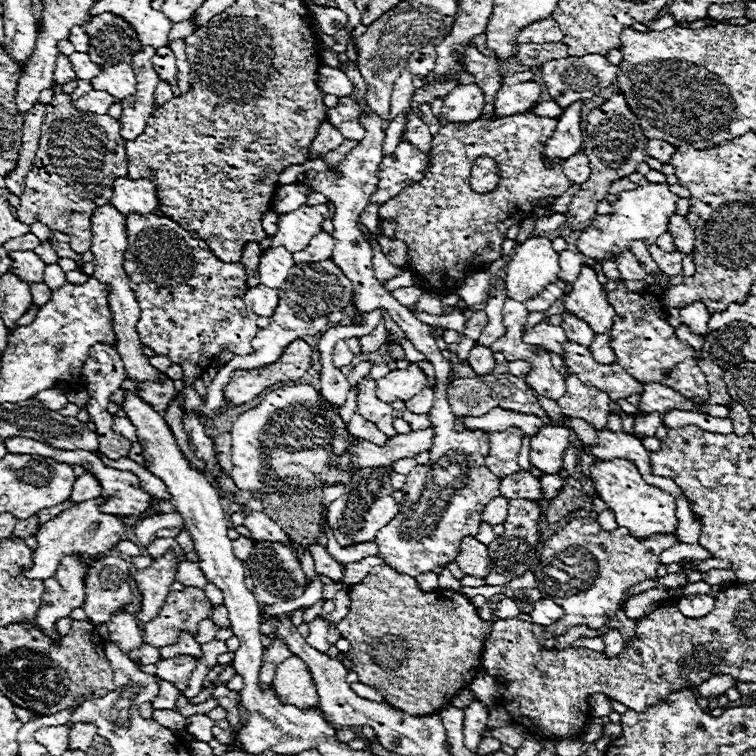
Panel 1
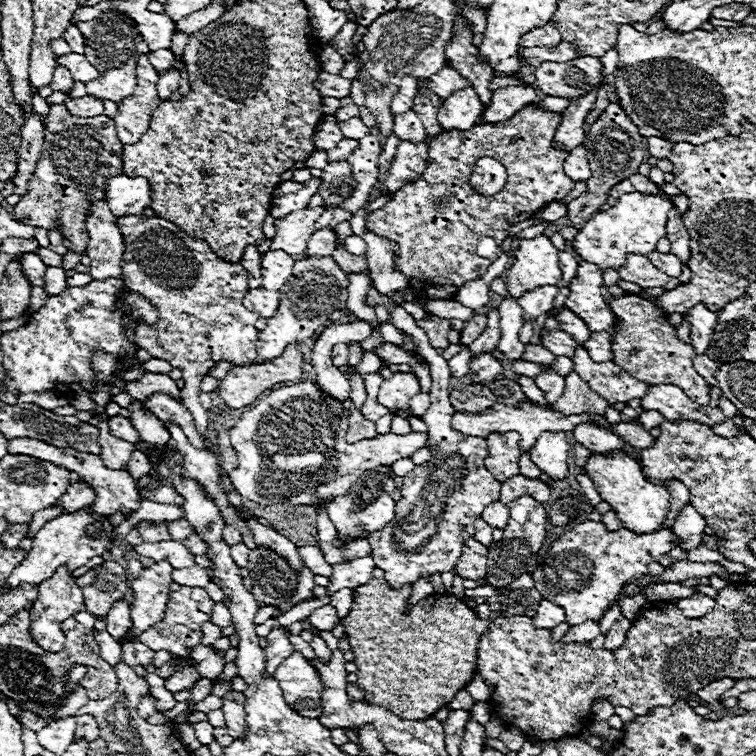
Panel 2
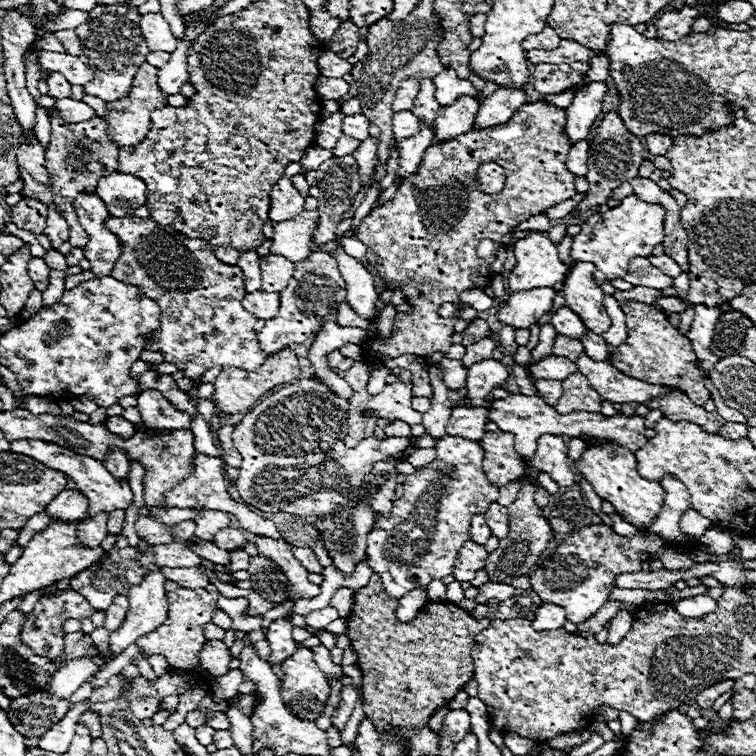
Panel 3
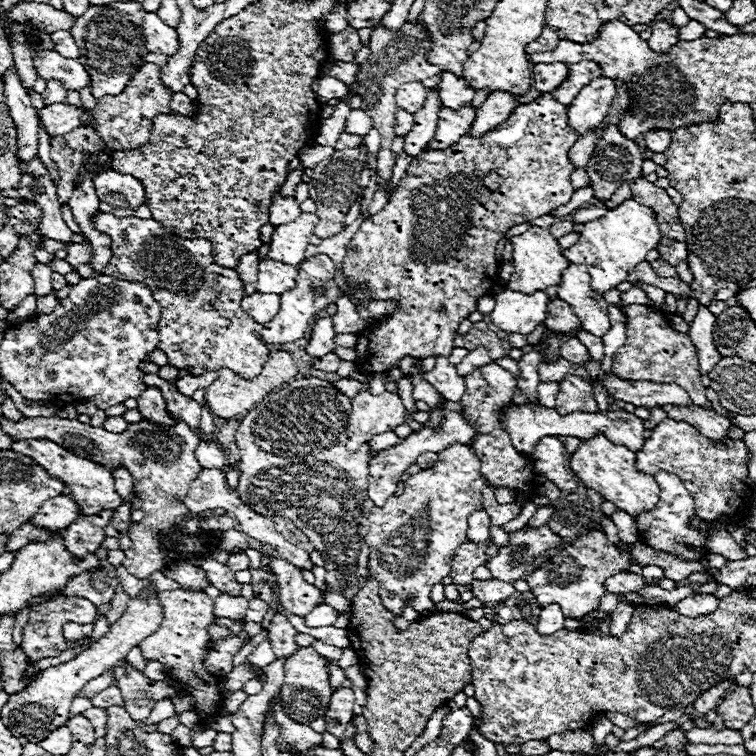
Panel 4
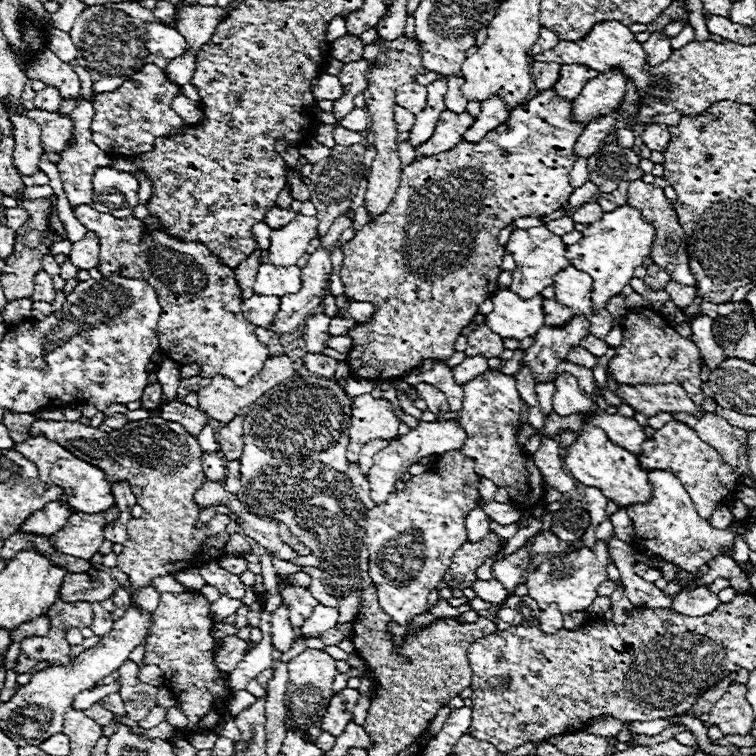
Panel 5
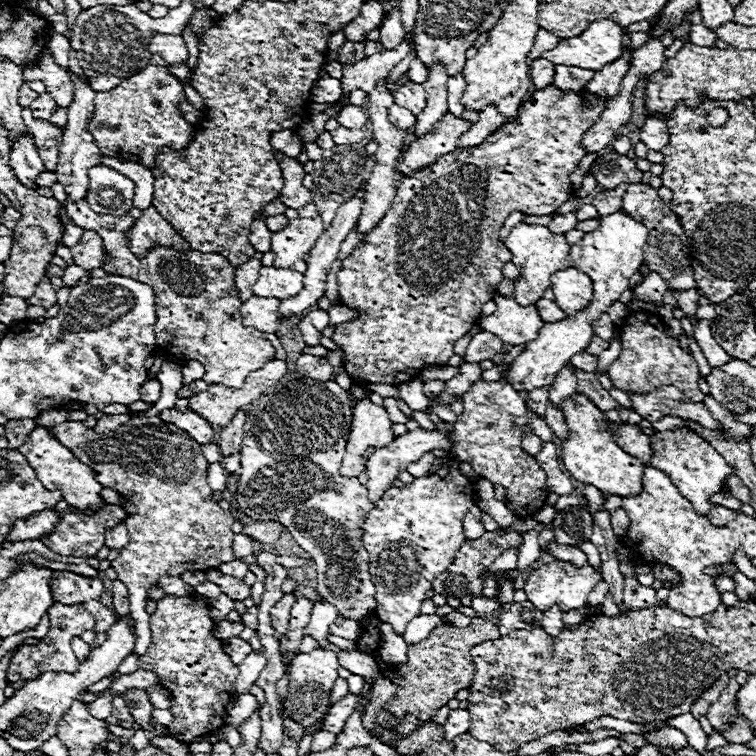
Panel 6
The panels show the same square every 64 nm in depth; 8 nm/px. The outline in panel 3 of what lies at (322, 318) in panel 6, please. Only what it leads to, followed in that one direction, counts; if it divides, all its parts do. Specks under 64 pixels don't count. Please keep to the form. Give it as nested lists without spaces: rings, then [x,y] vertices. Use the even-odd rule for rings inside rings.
[[[326,322],[322,326],[322,330],[316,334],[310,352],[308,352],[308,360],[312,362],[314,370],[316,370],[316,378],[330,386],[330,390],[334,390],[334,394],[342,396],[342,398],[350,398],[352,396],[352,388],[350,384],[338,376],[330,366],[328,366],[328,354],[348,342],[354,344],[362,344],[366,342],[368,332],[362,328],[350,328],[350,326],[338,326],[336,322]]]

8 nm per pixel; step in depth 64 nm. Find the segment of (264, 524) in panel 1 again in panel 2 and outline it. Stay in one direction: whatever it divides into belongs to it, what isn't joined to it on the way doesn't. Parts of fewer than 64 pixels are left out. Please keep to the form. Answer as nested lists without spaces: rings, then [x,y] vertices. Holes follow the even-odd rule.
[[[256,518],[248,520],[246,526],[248,526],[248,530],[254,534],[254,540],[256,540],[258,546],[272,548],[272,550],[276,550],[280,556],[286,556],[286,560],[292,564],[292,568],[294,568],[296,572],[300,572],[302,560],[300,560],[300,556],[298,556],[298,548],[296,548],[286,536],[282,536],[282,534],[276,532],[274,528],[262,526]]]

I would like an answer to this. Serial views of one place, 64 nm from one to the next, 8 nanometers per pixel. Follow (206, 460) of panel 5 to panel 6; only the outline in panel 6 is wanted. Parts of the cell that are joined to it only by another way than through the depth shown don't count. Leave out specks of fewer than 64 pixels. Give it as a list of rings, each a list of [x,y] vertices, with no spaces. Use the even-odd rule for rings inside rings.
[[[222,462],[208,464],[208,484],[212,490],[224,490],[226,478],[228,478],[228,470],[222,466]]]

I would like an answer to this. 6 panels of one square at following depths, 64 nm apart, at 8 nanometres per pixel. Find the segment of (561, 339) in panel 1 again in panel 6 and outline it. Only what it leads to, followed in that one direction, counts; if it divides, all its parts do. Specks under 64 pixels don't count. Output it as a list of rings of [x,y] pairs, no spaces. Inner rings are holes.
[[[574,354],[574,358],[570,358],[570,364],[576,366],[576,368],[582,368],[586,372],[596,372],[596,366],[598,366],[598,358],[594,358],[592,354]]]

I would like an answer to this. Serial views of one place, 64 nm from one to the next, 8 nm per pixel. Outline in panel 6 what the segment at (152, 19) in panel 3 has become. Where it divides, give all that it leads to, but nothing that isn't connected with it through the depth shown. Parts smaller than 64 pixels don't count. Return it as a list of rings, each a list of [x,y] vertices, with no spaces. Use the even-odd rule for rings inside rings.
[[[154,34],[148,44],[148,50],[152,54],[160,54],[168,64],[186,62],[188,58],[186,42],[180,34]]]

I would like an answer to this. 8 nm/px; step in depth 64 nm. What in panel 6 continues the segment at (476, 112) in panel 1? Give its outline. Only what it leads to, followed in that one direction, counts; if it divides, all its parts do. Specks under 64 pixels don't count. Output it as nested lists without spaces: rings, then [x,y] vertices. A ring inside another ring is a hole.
[[[444,114],[430,134],[414,140],[412,146],[398,158],[398,170],[406,176],[426,164],[432,164],[438,156],[452,152],[458,146],[458,138],[470,128],[468,120],[456,118],[454,114]]]

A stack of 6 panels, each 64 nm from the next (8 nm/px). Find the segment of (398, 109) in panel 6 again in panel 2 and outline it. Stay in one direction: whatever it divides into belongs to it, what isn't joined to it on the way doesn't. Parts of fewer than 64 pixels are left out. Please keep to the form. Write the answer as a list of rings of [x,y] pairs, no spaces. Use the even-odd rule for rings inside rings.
[[[412,110],[394,116],[394,132],[400,140],[410,140],[410,142],[422,142],[424,138],[428,138],[426,128]]]

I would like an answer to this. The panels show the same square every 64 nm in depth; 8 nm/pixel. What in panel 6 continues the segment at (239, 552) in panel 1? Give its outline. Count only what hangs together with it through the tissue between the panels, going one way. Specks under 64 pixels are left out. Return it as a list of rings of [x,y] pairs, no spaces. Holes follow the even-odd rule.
[[[232,560],[232,562],[224,562],[222,566],[218,566],[218,570],[224,572],[224,574],[232,574],[232,576],[236,576],[236,578],[242,580],[244,574],[248,572],[248,566],[242,560]]]

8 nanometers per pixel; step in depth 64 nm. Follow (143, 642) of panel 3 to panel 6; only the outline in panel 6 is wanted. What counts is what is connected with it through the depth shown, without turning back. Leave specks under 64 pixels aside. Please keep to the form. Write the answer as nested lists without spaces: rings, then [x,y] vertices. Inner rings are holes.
[[[164,596],[150,616],[150,630],[152,644],[138,660],[138,666],[154,670],[158,682],[170,690],[170,710],[176,720],[168,726],[168,734],[192,744],[196,736],[204,736],[224,724],[222,712],[234,696],[232,682],[238,676],[238,668],[224,654],[222,642],[214,638],[208,602],[198,596]]]

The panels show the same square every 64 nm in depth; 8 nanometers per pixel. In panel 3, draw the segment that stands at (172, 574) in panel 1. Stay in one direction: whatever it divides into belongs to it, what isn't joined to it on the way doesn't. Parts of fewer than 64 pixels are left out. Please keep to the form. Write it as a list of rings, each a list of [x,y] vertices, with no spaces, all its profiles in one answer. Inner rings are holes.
[[[150,570],[144,574],[142,584],[128,590],[130,608],[120,630],[110,634],[110,654],[118,656],[126,646],[134,644],[142,634],[156,630],[166,620],[166,576],[162,570]]]

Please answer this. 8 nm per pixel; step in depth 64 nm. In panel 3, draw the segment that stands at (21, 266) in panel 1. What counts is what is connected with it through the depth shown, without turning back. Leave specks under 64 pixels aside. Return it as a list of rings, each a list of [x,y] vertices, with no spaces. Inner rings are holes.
[[[32,258],[28,264],[28,274],[30,274],[34,286],[44,292],[48,286],[48,274],[50,274],[50,268],[46,266],[46,262],[42,258]]]

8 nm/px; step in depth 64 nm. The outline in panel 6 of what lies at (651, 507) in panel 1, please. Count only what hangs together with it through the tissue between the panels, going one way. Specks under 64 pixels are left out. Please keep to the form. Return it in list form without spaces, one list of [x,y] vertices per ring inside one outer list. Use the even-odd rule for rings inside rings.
[[[576,394],[574,400],[566,400],[564,418],[570,428],[570,438],[562,444],[562,464],[564,468],[584,484],[592,484],[602,490],[606,496],[634,496],[642,494],[642,470],[644,464],[624,452],[606,428],[606,416],[582,394]]]

